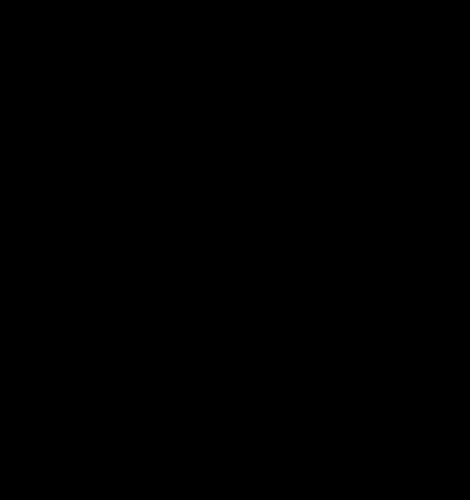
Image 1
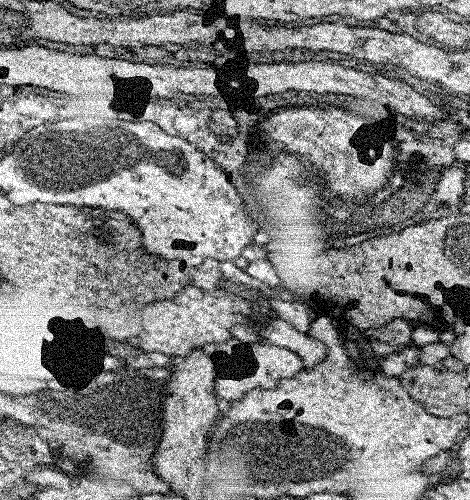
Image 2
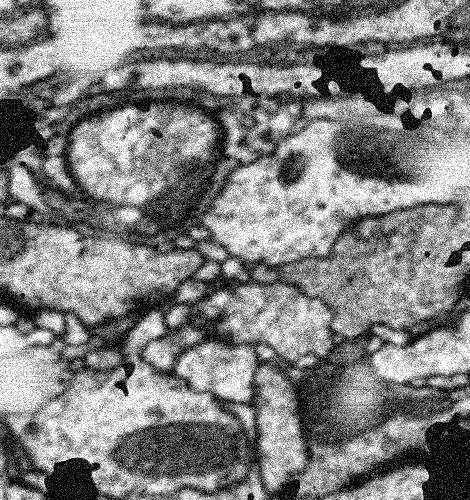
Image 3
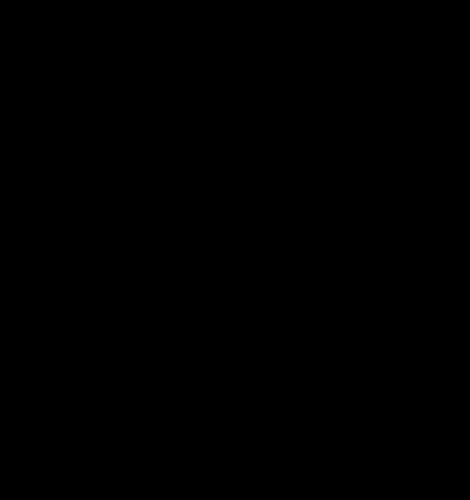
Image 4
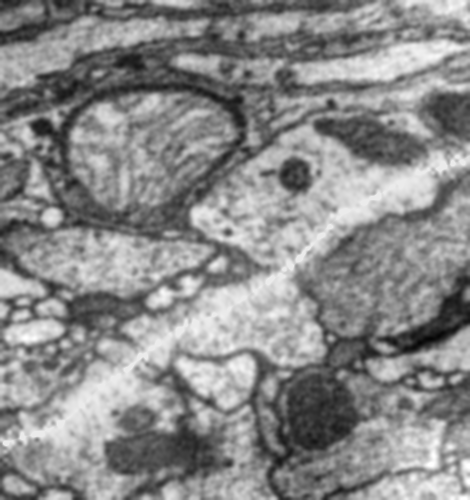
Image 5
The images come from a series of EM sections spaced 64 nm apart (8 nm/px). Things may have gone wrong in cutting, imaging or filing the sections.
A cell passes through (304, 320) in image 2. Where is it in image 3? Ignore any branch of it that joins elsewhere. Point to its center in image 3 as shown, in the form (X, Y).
(176, 317)

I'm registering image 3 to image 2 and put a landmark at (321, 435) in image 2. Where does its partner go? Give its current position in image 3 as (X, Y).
(148, 435)

